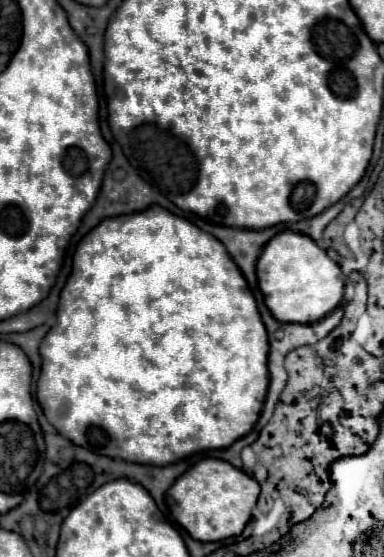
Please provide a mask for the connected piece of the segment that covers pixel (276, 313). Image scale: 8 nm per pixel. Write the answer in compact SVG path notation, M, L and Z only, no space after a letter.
M292 230L278 232L268 240L258 258L256 276L268 310L282 324L310 324L324 318L340 304L346 284L346 276L326 250L322 250L310 236Z

